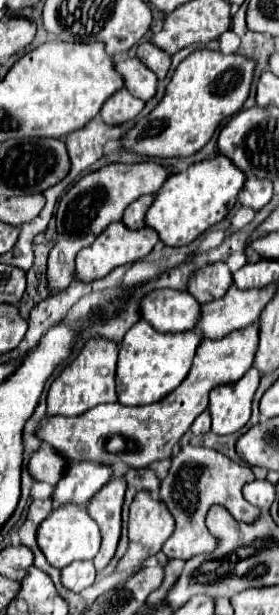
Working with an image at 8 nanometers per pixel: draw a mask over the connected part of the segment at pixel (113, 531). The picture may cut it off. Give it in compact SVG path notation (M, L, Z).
M116 476L88 502L88 514L98 522L102 530L102 548L94 558L96 570L102 570L116 552L122 526L120 510L124 502L124 490L126 490L124 478Z

